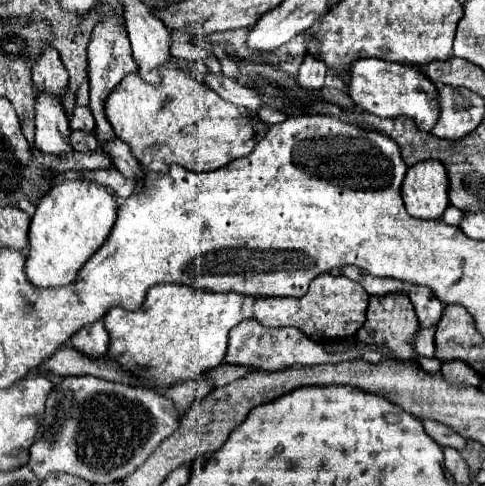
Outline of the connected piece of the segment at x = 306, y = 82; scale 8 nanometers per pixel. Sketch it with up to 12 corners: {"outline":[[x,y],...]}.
{"outline":[[306,53],[298,81],[306,89],[324,85],[328,65]]}

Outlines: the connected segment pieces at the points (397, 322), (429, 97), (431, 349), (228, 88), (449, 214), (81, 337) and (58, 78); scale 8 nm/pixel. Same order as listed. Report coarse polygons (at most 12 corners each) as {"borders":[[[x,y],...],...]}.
{"borders":[[[372,295],[362,343],[414,359],[408,335],[418,317],[408,295]],[[360,59],[346,91],[378,117],[438,119],[436,85],[414,65]],[[436,325],[420,327],[412,351],[420,357],[436,357]],[[192,73],[224,101],[258,115],[264,101],[226,75]],[[456,207],[444,211],[442,221],[460,227],[464,213]],[[102,321],[72,335],[74,349],[102,357],[110,337]],[[52,45],[32,67],[38,89],[66,93],[68,73]]]}

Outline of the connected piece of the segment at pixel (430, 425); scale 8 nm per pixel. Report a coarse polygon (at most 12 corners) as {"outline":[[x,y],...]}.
{"outline":[[424,421],[424,429],[442,447],[462,451],[468,441],[450,427]]}

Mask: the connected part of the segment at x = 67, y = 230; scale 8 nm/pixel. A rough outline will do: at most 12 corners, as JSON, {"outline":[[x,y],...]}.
{"outline":[[56,183],[30,223],[26,275],[60,287],[118,217],[110,187]]}

